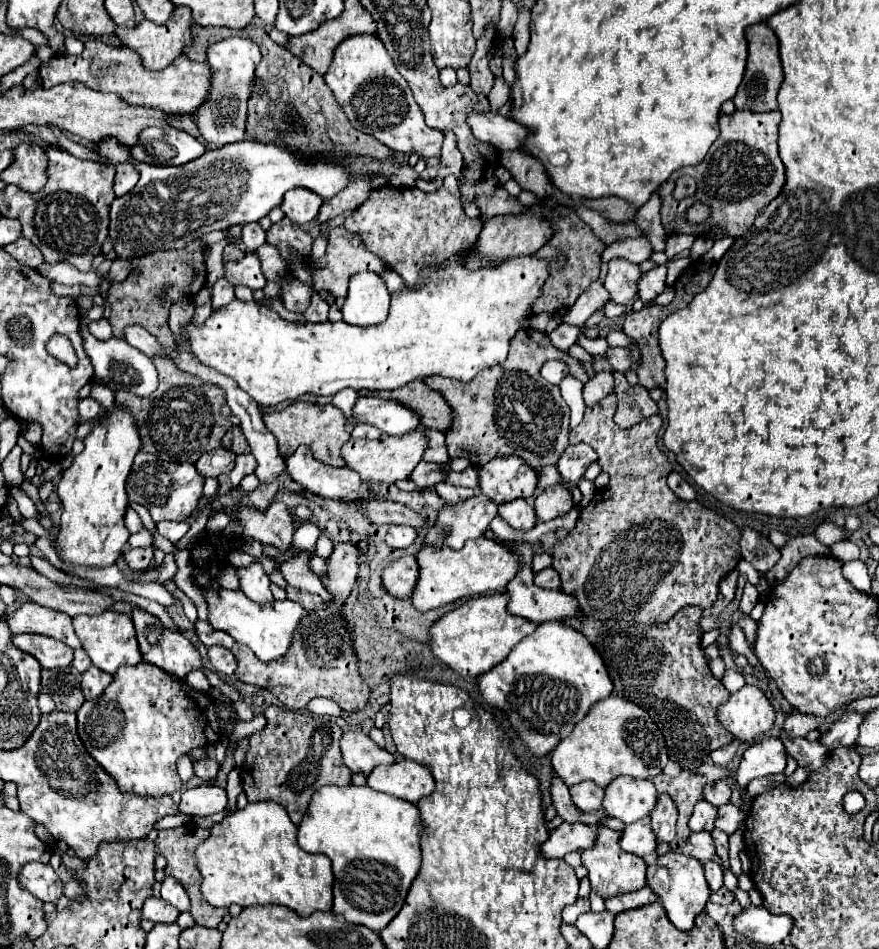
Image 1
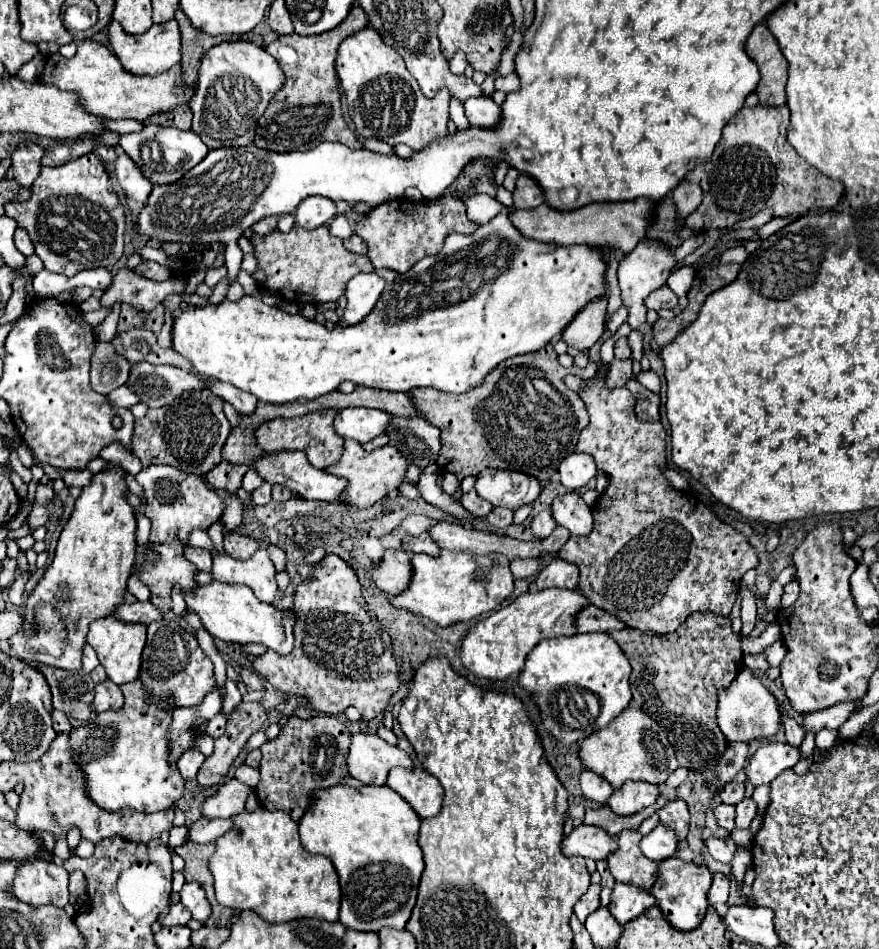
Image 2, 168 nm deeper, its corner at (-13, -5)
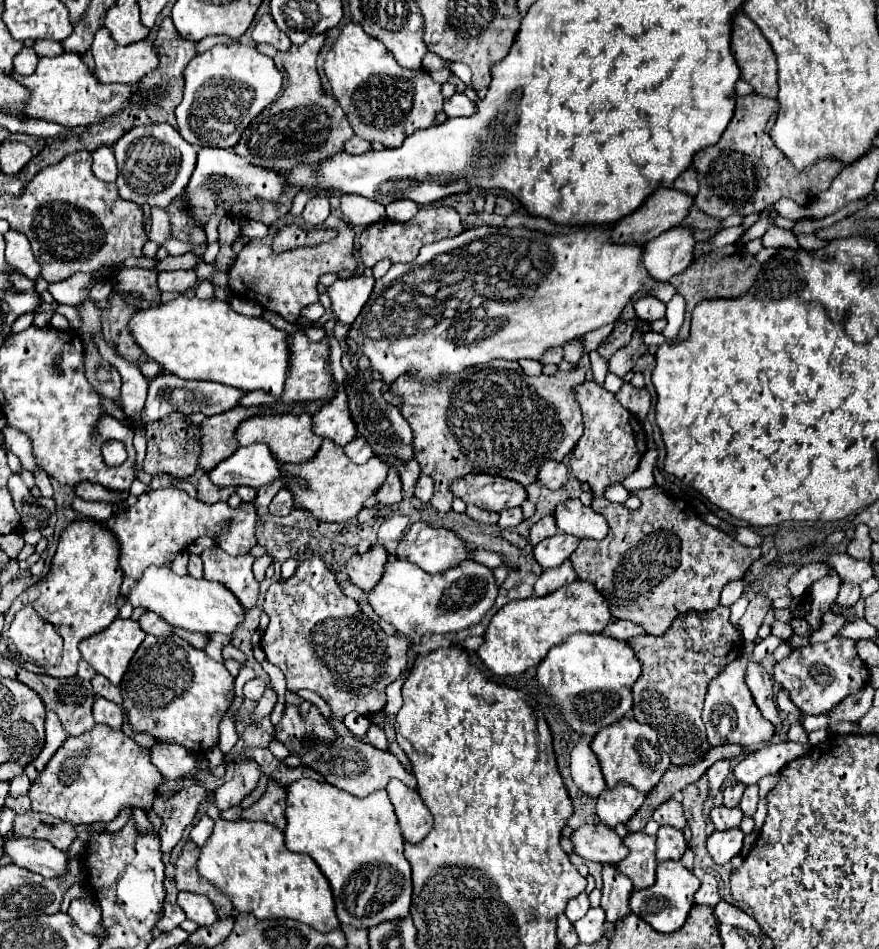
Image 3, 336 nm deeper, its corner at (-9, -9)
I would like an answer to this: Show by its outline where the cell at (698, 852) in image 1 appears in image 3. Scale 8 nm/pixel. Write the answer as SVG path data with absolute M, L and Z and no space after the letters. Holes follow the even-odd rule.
M728 828L724 832L712 832L708 836L708 852L716 864L726 864L734 856L740 854L742 848L742 830L740 828Z

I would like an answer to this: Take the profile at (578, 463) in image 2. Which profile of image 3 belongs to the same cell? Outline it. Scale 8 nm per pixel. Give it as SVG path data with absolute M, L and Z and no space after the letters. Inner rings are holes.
M544 460L536 474L538 482L548 490L560 490L568 482L568 468L564 462Z

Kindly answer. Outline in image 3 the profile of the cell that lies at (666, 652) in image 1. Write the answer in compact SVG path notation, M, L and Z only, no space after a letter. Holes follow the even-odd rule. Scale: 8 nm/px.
M716 606L708 612L686 612L674 618L672 626L662 636L636 636L628 642L632 650L636 652L636 658L642 662L642 674L634 684L634 718L640 724L648 724L658 732L658 742L662 744L664 752L670 756L672 764L692 764L704 758L704 754L710 750L710 744L706 740L704 722L700 718L702 714L702 702L708 690L710 680L726 666L726 662L738 658L742 654L742 634L736 626L730 622L730 608Z

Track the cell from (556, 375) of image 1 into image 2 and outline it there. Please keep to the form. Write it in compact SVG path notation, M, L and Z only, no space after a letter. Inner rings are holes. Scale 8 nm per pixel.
M572 374L564 378L564 384L582 396L590 414L590 424L580 434L576 452L592 454L596 458L596 466L610 478L608 490L600 494L592 508L594 530L588 536L570 536L558 552L558 558L578 566L580 594L584 594L590 604L622 620L626 626L640 628L644 632L674 632L692 612L698 610L728 616L738 596L744 572L756 568L758 564L756 550L748 544L742 532L724 524L690 492L674 490L668 484L664 476L666 430L662 422L636 420L634 398L628 388L608 390L604 386L604 380L586 386L582 378Z

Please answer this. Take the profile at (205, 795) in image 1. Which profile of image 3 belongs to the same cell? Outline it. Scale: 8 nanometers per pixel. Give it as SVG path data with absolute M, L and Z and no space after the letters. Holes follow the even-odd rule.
M240 760L242 764L236 764L234 778L230 782L224 782L216 790L216 806L220 810L228 810L236 804L240 804L258 784L260 778L260 766L256 760Z

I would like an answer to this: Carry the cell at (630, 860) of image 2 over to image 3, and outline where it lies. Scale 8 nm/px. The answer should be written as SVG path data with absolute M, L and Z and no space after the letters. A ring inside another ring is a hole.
M632 832L624 838L624 844L630 848L630 854L618 864L618 870L626 874L634 888L648 888L656 878L656 838L646 832Z

